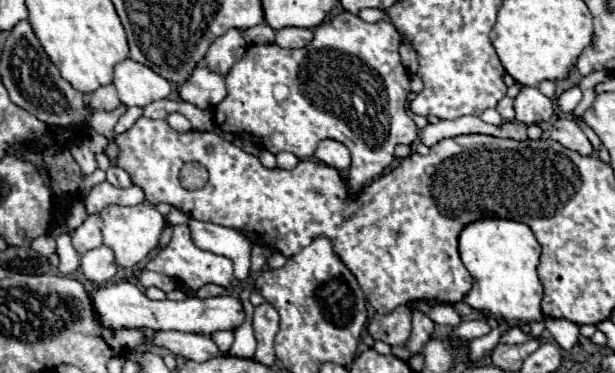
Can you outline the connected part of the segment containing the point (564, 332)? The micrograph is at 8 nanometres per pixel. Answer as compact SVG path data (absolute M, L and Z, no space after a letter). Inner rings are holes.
M546 318L546 328L552 332L554 338L574 338L574 330L578 326L574 326L568 320L556 320L556 318Z

